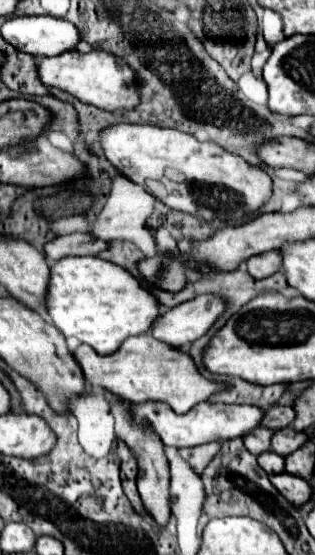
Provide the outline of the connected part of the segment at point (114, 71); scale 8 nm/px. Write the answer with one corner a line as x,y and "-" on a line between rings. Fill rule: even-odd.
91,50
87,54
81,52
63,52
53,58
41,58
37,62
39,80
49,88
59,88
85,104
93,104
101,110
125,110
139,104
137,84
133,80
133,72
121,62
121,58
107,54
103,50

